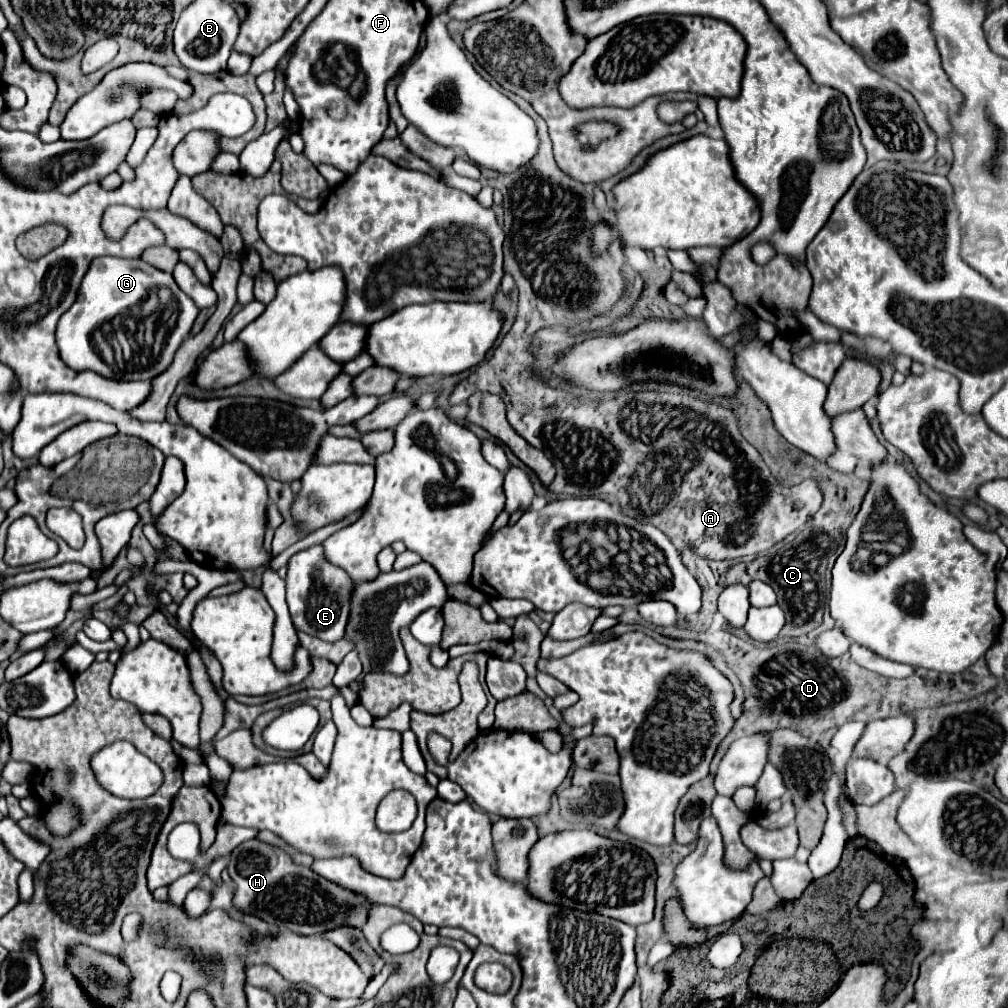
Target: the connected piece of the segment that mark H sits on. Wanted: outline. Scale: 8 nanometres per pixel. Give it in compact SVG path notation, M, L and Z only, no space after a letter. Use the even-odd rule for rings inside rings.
M258 839L244 841L230 853L228 873L236 883L234 905L238 909L298 935L320 935L338 927L362 929L372 907L364 895L320 877L310 867L296 865L286 851Z

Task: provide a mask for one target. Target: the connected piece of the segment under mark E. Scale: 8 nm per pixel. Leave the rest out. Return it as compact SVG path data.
M312 545L304 551L298 551L288 561L288 575L286 575L286 601L290 607L292 623L322 641L338 641L344 637L348 619L350 619L350 599L354 593L354 579L348 577L348 573L332 565L322 545Z

